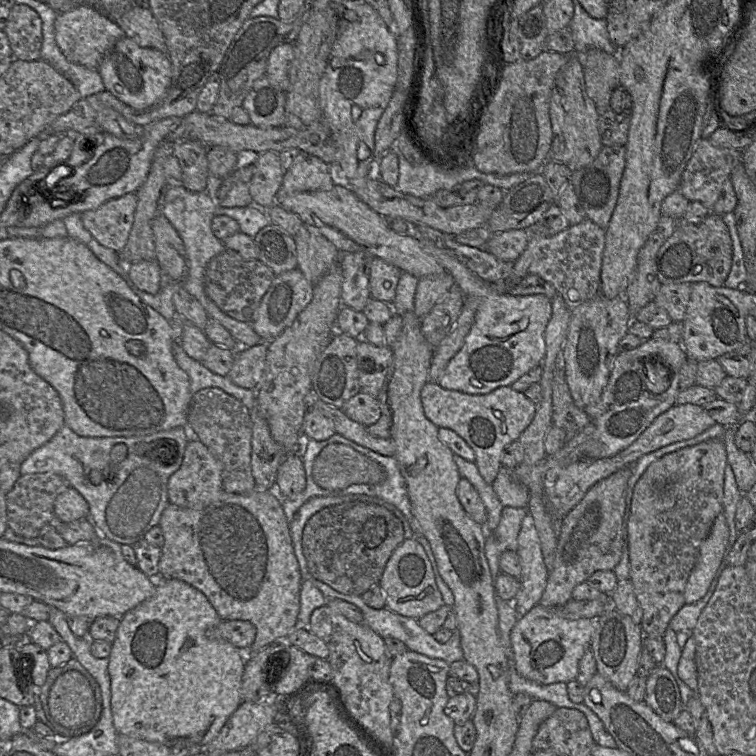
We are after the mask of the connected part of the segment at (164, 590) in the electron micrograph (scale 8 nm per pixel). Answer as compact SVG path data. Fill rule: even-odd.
M157 578L156 593L153 597L128 611L122 618L109 656L109 675L111 679L111 708L113 722L118 734L163 744L169 748L185 745L189 749L205 749L221 732L230 716L242 703L241 686L247 656L226 640L208 637L208 631L217 628L223 621L208 598L198 589L177 579Z

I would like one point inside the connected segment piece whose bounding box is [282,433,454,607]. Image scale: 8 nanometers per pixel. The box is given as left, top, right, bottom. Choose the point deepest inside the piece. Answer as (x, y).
(337, 466)

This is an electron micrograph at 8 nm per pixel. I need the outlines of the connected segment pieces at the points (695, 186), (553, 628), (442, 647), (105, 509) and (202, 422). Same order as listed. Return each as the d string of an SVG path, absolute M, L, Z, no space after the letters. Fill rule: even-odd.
M701 138L682 174L678 190L689 201L699 201L712 211L724 183L730 180L731 173L741 158L741 150L720 148L714 146L709 138Z
M535 605L519 617L511 631L513 665L517 672L528 680L545 685L576 679L579 662L590 649L595 620L566 619L557 615L551 607Z
M309 575L305 580L310 580L312 584L322 592L326 600L340 599L357 606L363 614L363 624L371 628L382 638L396 638L402 641L407 646L408 650L415 651L430 658L442 659L449 664L464 659L464 654L461 647L460 633L458 630L453 631L453 636L448 642L440 643L434 638L432 634L428 633L419 625L418 619L400 615L389 610L388 608L371 608L367 604L365 604L360 595L347 595L337 592L327 584L316 580L311 575Z
M64 425L47 443L34 450L21 464L20 475L33 473L54 473L64 477L69 486L76 489L89 505L89 517L104 536L120 545L133 546L145 539L146 533L160 524L164 510L170 504L168 483L171 476L182 466L188 440L176 438L161 439L158 441L142 442L139 437L83 437L76 434ZM175 441L181 445L181 453L174 451L169 442ZM155 442L163 445L153 451L148 449L148 444Z
M204 388L192 397L188 423L199 440L223 464L223 490L247 495L256 489L251 469L252 421L250 411L235 397L220 388Z

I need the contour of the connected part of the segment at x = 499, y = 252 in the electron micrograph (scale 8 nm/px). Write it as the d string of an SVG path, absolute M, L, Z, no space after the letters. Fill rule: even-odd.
M526 229L492 233L486 250L500 260L515 262L527 247L529 238L530 232Z

